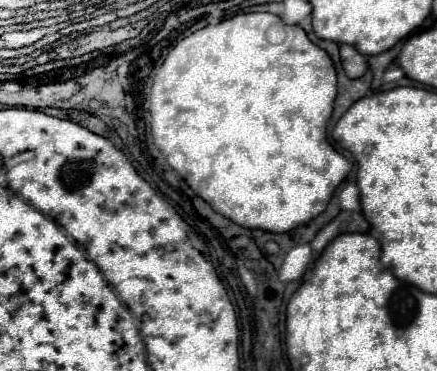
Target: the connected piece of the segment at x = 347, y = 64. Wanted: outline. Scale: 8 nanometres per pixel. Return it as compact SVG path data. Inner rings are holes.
M341 45L341 61L347 77L357 79L367 69L367 57L361 55L353 45Z

